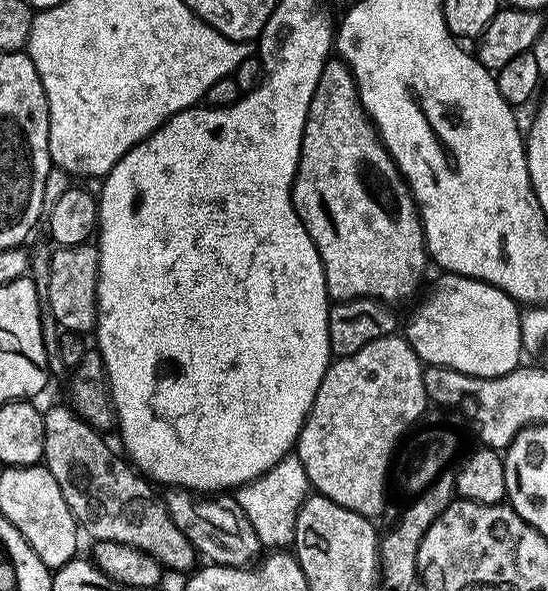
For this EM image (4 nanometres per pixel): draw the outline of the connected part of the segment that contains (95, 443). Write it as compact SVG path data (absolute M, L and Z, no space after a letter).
M63 404L63 406L54 406L49 411L48 409L43 413L42 419L44 420L44 452L42 453L44 459L44 465L48 472L52 472L52 476L56 479L56 484L60 484L60 492L64 492L64 500L68 500L68 508L72 508L74 513L74 518L78 521L79 527L83 531L86 530L91 534L91 539L97 540L99 542L115 542L116 544L128 544L132 548L137 550L143 550L148 556L152 556L157 560L162 567L167 571L170 570L186 570L185 572L190 572L195 569L196 563L194 563L194 558L196 559L196 551L194 547L190 545L188 539L185 538L184 532L173 523L173 520L169 516L169 510L165 506L163 499L157 494L154 495L155 487L151 485L149 481L121 453L114 454L114 450L105 442L103 435L99 431L94 430L83 418L78 417L74 413L73 409L69 405Z

